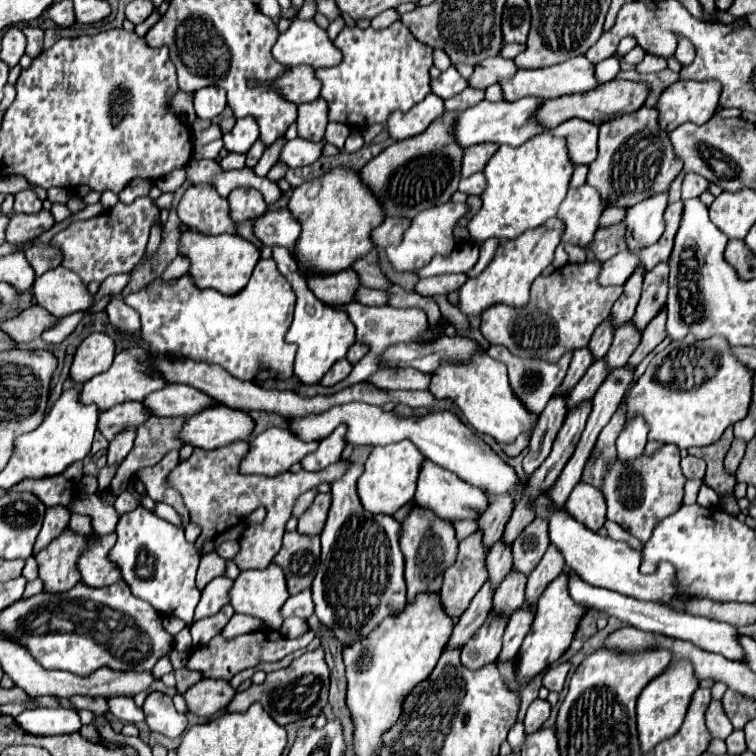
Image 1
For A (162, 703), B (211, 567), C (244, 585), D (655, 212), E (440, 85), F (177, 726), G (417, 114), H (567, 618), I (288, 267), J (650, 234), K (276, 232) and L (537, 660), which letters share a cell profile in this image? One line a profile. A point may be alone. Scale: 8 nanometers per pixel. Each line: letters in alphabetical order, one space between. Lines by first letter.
A F
B
C
D J
E
G
H L
I
K

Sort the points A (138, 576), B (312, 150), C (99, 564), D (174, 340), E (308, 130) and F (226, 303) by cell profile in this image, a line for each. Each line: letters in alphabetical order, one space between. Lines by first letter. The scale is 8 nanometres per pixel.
A
B
C
D F
E

